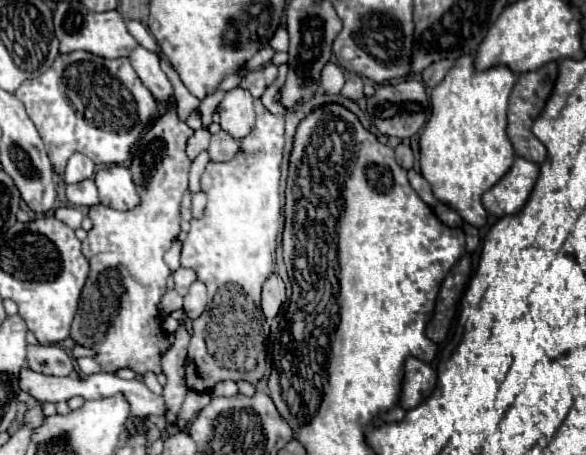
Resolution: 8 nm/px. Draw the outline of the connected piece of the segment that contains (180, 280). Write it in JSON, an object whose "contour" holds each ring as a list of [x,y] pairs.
{"contour":[[[178,267],[174,271],[174,289],[184,297],[188,293],[188,287],[196,281],[196,271],[194,269],[186,269],[186,267]]]}

